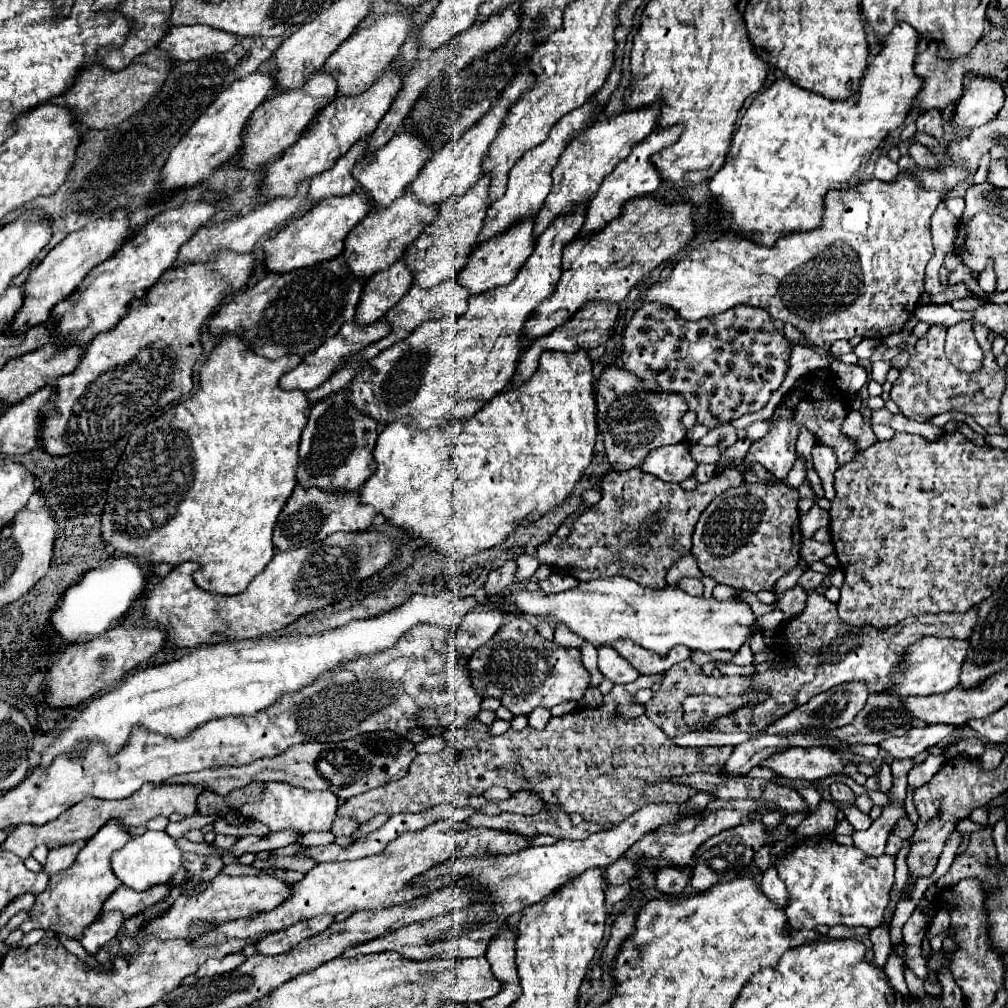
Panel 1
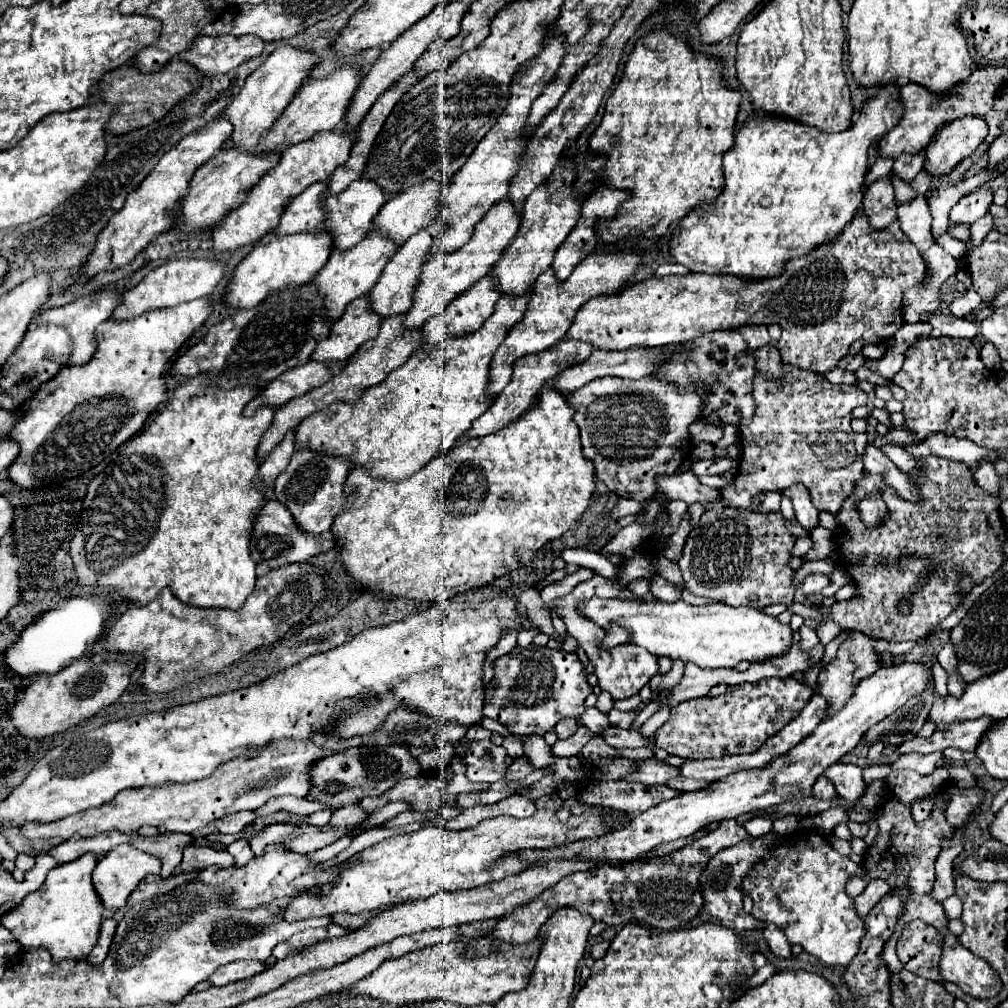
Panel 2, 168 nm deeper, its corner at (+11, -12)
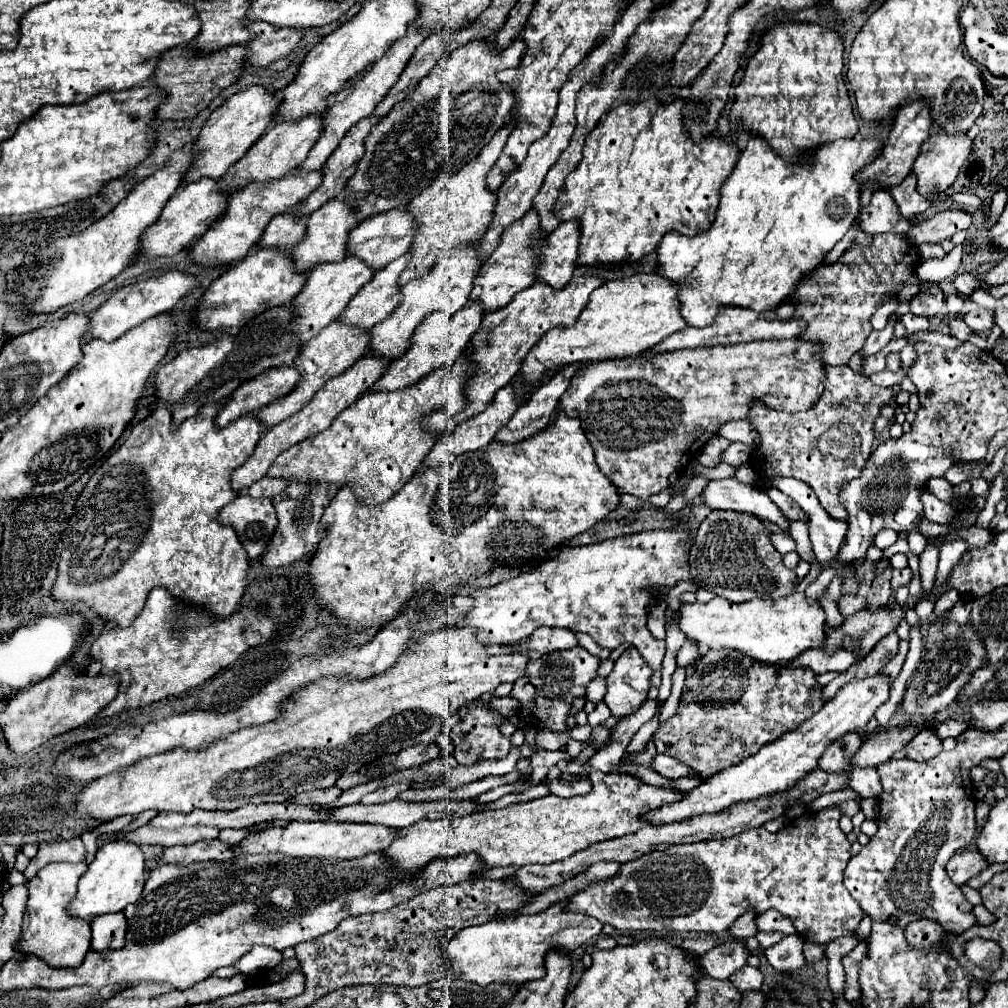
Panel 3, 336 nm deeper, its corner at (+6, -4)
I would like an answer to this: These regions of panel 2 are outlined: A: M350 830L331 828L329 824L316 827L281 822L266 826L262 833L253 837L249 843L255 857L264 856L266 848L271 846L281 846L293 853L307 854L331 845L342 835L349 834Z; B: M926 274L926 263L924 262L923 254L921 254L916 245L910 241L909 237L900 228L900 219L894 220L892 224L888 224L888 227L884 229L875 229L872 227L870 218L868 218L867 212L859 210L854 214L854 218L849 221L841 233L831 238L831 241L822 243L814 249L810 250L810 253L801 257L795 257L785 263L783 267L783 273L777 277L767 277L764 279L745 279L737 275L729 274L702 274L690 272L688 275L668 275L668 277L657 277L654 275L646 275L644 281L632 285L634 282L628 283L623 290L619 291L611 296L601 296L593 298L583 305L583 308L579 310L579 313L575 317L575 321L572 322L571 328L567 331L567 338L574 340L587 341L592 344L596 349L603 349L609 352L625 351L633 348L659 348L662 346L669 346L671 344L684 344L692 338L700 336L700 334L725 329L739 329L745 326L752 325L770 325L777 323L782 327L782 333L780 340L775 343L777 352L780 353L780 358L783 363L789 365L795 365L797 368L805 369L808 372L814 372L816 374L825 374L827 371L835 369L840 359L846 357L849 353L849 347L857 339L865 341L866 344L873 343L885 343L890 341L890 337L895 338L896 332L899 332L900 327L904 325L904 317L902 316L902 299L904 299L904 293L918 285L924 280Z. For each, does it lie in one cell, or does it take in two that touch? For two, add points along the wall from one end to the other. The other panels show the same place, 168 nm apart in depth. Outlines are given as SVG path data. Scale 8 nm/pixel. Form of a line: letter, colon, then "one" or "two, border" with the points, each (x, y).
A: one
B: one

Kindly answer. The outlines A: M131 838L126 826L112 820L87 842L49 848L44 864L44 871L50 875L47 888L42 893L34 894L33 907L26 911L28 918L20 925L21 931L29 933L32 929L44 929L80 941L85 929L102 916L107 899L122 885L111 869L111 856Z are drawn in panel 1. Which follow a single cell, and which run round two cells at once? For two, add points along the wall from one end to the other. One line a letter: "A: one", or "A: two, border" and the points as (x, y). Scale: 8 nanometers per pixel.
A: two, border (86, 842), (79, 849), (74, 861), (70, 865), (50, 876)

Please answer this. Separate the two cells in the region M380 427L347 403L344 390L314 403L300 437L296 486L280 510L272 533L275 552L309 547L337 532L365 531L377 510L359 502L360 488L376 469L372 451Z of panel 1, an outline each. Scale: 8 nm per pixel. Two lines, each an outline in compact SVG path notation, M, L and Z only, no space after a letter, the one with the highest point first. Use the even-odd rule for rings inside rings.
M344 390L314 403L300 437L296 484L304 490L316 488L326 492L360 492L376 469L372 451L380 427L367 414L347 403Z
M299 484L293 489L287 503L280 510L272 533L275 552L309 547L337 532L351 533L365 531L371 526L377 510L371 505L359 502L358 492L326 492L316 488L304 490Z

